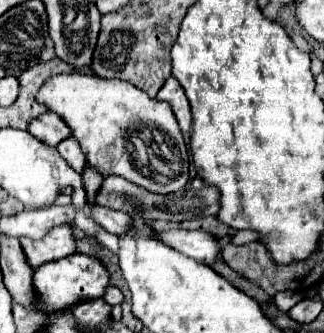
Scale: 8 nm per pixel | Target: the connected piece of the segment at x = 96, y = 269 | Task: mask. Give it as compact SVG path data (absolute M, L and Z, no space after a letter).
M71 254L67 258L61 258L59 262L49 262L47 266L39 266L33 274L33 290L37 294L37 306L45 312L61 312L69 310L71 306L85 302L85 300L97 300L103 296L103 290L107 288L109 274L105 266L85 254Z

